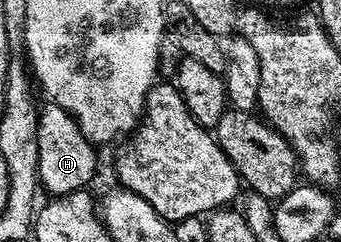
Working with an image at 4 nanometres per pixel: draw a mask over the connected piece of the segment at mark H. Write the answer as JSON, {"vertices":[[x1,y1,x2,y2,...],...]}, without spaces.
{"vertices":[[51,100,45,101,45,103,45,106,43,103,43,105,39,107,37,122,37,176,39,178,39,185,42,187,43,193,48,193,48,196,59,196,61,194,69,194,75,190,83,190,89,185,87,182,96,174,97,147,85,134,83,134,75,118,72,117,72,114,66,112,66,108,62,108]]}

